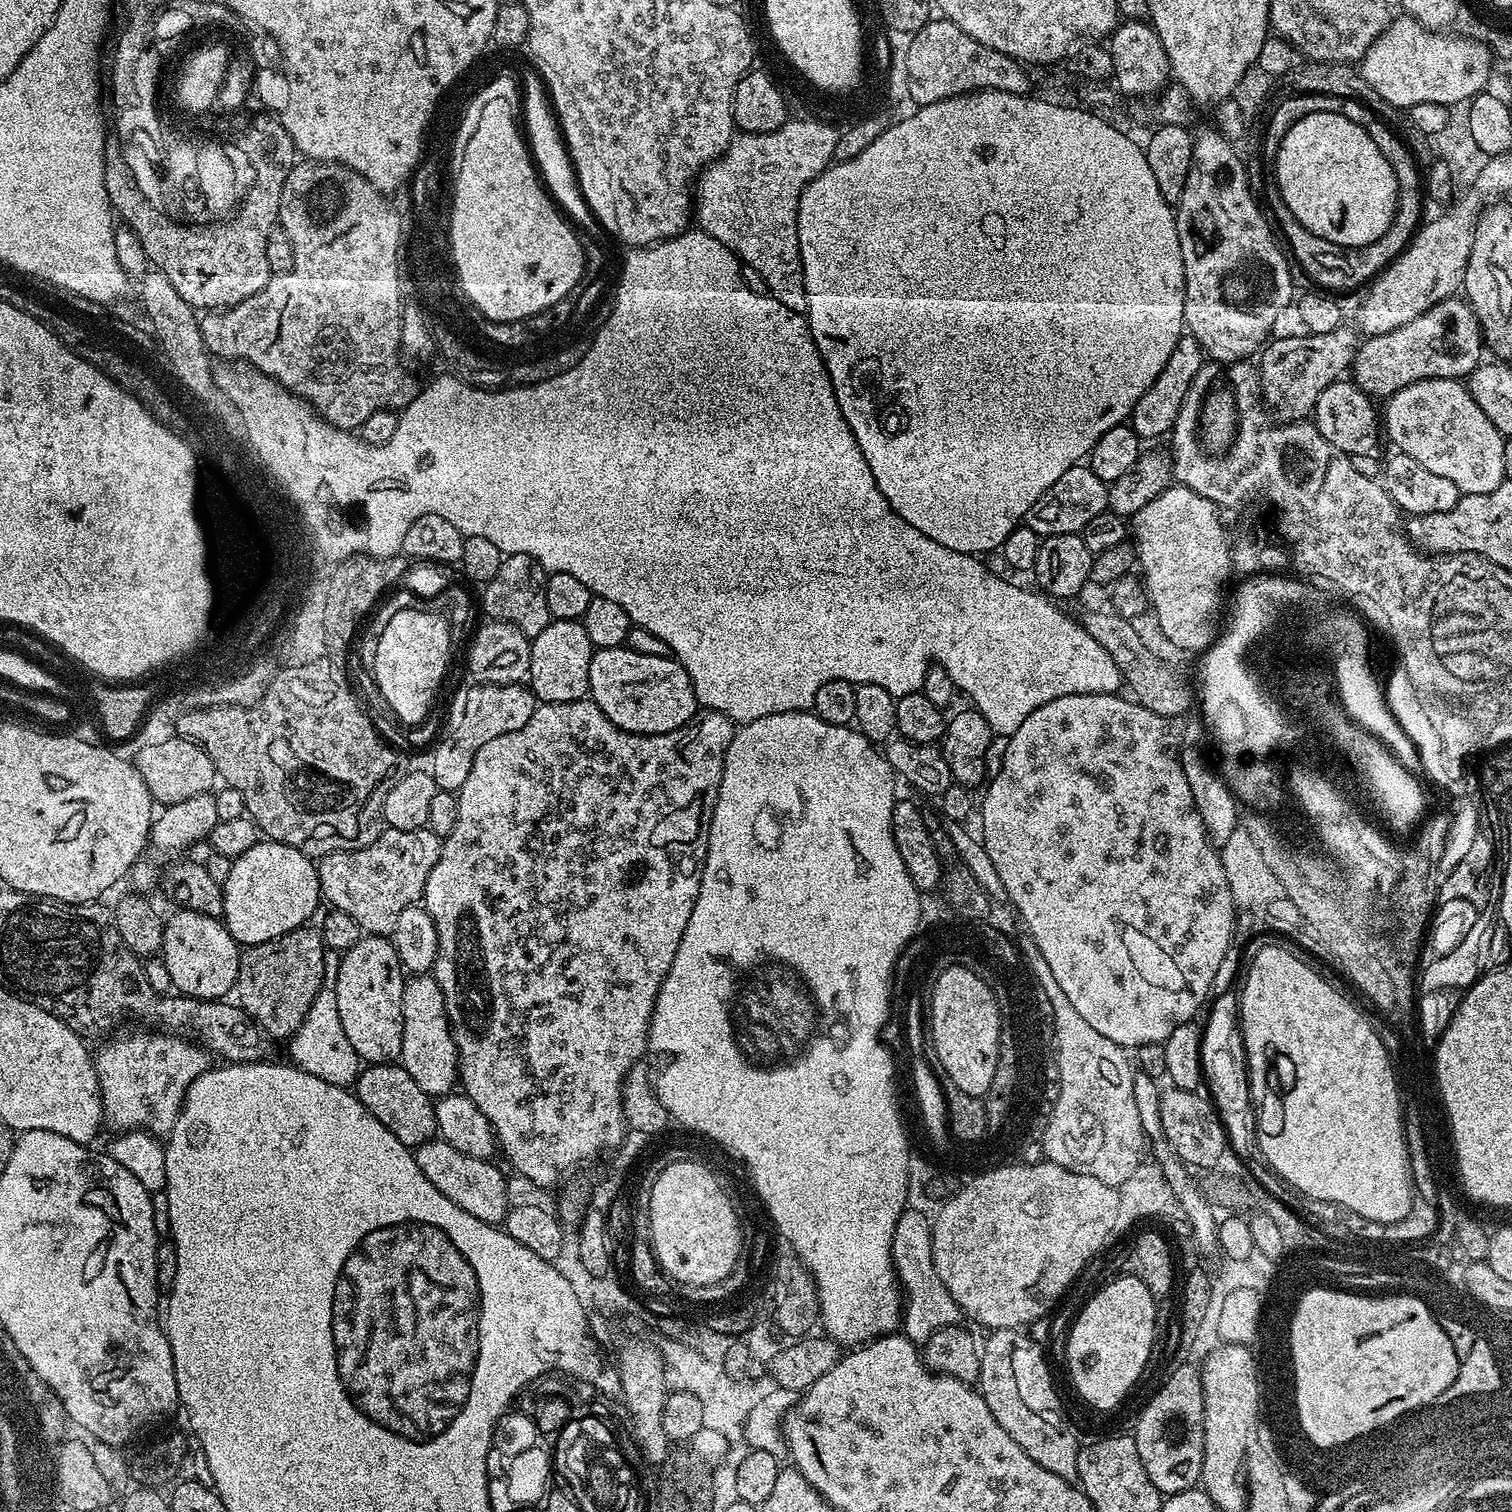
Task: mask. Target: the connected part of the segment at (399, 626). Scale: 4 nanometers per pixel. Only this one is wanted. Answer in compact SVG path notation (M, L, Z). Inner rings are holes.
M423 607L407 608L386 622L386 630L382 630L376 643L376 657L370 670L371 675L376 675L380 696L388 703L391 715L404 726L423 725L429 719L428 711L448 672L448 655L454 643L447 618L435 610L424 611Z

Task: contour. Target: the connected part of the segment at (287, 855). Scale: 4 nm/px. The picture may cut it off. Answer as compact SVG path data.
M267 838L261 839L260 843L255 844L254 846L250 846L250 850L246 850L246 854L237 856L232 860L229 877L226 878L222 887L224 889L224 915L222 919L224 925L230 930L230 934L236 939L237 944L241 946L270 942L274 938L284 936L287 932L293 932L295 928L305 927L305 925L309 923L315 908L322 904L322 897L320 894L320 869L314 863L313 857L302 854L294 846L280 844L276 840L269 840Z

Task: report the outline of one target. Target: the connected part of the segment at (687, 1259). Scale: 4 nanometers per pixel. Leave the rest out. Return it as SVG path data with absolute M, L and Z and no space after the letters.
M697 1160L676 1161L666 1166L654 1182L649 1202L649 1226L652 1251L665 1276L678 1284L707 1284L719 1281L723 1272L731 1273L741 1248L740 1221L734 1217L731 1198L723 1187L717 1187L712 1169Z

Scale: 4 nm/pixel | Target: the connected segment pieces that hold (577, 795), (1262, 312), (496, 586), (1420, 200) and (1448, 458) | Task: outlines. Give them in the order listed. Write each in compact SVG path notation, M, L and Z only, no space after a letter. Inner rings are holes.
M591 698L575 700L574 702L558 702L557 704L540 702L537 703L534 714L530 714L530 722L526 722L526 726L522 726L522 730L510 730L506 734L498 734L498 738L486 742L486 746L482 746L482 750L478 750L478 754L474 754L474 766L470 766L470 774L466 774L466 782L462 782L456 798L458 822L454 822L454 830L450 830L450 834L443 837L438 862L434 862L434 870L430 870L430 878L426 878L422 897L422 907L428 911L438 930L440 952L436 956L434 975L444 995L448 1025L452 1028L452 1037L458 1050L458 1058L460 1059L458 1080L462 1085L462 1091L465 1096L470 1097L474 1106L478 1106L478 1110L482 1110L482 1114L486 1114L490 1126L496 1131L496 1143L502 1156L504 1152L505 1158L516 1167L517 1174L525 1176L530 1183L537 1184L540 1188L555 1189L559 1176L563 1175L572 1164L576 1164L576 1161L592 1156L593 1153L599 1154L601 1150L607 1150L609 1146L616 1145L616 1142L620 1141L620 1075L623 1075L624 1069L627 1068L628 1064L631 1064L631 1060L640 1055L640 1049L643 1048L643 1035L648 1031L648 1024L652 1020L652 1011L654 1010L654 1002L658 998L658 990L668 976L670 966L674 962L674 954L678 954L678 942L682 942L682 934L686 934L686 924L690 922L690 914L694 910L694 902L698 898L700 871L704 869L704 859L708 849L708 831L722 782L724 751L730 746L733 731L733 721L729 720L727 716L723 716L720 712L700 710L690 718L690 722L686 722L678 730L670 730L657 736L641 736L639 732L627 732L614 722L610 722L610 718L606 718L604 711ZM550 1024L568 1024L566 1028L572 1028L574 1034L580 1034L582 1036L582 1052L586 1058L584 1068L592 1076L594 1074L602 1076L602 1080L598 1082L598 1088L596 1088L596 1098L590 1100L592 1108L584 1108L584 1112L576 1112L574 1116L570 1116L566 1120L538 1120L538 1118L534 1118L534 1116L538 1116L534 1112L534 1110L538 1110L538 1098L534 1098L534 1104L532 1104L532 1096L534 1096L534 1090L538 1086L534 1082L540 1078L540 1072L546 1072L546 1068L550 1064Z
M1218 130L1204 132L1193 139L1192 169L1186 178L1186 190L1182 190L1182 198L1174 204L1184 267L1184 323L1205 353L1221 366L1255 357L1273 335L1272 327L1280 311L1294 300L1289 257L1266 212L1264 217L1250 185L1233 141Z
M526 554L505 555L502 566L498 566L498 574L494 574L494 578L490 578L490 582L483 585L483 615L485 612L488 620L510 622L530 638L542 634L542 630L546 630L546 626L553 621L550 606L546 606L547 581L544 567L534 558Z
M1378 118L1374 122L1370 122L1366 127L1370 135L1376 132L1376 136L1380 136L1380 140L1384 140L1382 158L1386 158L1386 162L1390 162L1390 166L1394 170L1398 182L1398 194L1396 195L1394 218L1390 222L1386 234L1382 234L1382 238L1378 242L1364 242L1361 243L1361 248L1352 248L1349 252L1343 252L1334 241L1327 240L1324 236L1312 236L1311 230L1308 229L1311 227L1298 218L1294 218L1294 214L1288 209L1286 202L1279 194L1273 195L1273 213L1271 212L1271 215L1274 220L1274 215L1276 215L1277 221L1275 220L1275 223L1278 225L1279 235L1286 245L1295 267L1297 269L1300 267L1316 283L1313 285L1319 286L1321 289L1336 290L1332 288L1360 287L1360 289L1363 289L1365 285L1375 280L1389 264L1393 264L1403 254L1408 243L1416 235L1417 228L1420 227L1425 200L1425 189L1422 187L1422 172L1416 169L1416 164L1412 161L1412 152L1399 140L1401 137L1387 124L1380 128L1383 122Z
M1426 379L1403 387L1387 399L1386 414L1383 413L1386 436L1392 440L1397 451L1410 455L1420 466L1442 478L1449 478L1463 495L1488 494L1505 480L1503 471L1504 437L1483 414L1467 385L1460 380Z

